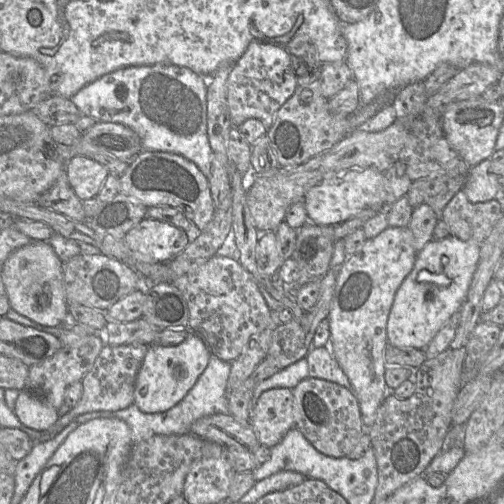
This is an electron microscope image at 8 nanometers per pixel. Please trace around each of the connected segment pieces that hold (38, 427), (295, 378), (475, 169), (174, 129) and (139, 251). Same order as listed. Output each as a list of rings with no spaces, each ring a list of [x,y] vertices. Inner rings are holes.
[[[27,390],[20,392],[13,411],[26,427],[43,433],[50,430],[60,417],[56,408]]]
[[[302,358],[260,382],[254,389],[251,407],[255,407],[257,400],[264,391],[272,388],[289,388],[293,390],[300,381],[307,377],[309,377],[307,359]]]
[[[489,159],[470,168],[462,189],[471,203],[482,203],[495,199],[500,189],[500,179],[491,171]]]
[[[155,64],[155,65],[141,65],[141,66],[129,66],[114,70],[109,72],[100,78],[94,80],[93,82],[85,85],[76,94],[74,94],[70,99],[77,106],[77,108],[83,113],[92,117],[97,122],[114,122],[121,123],[132,130],[134,130],[141,139],[142,149],[146,150],[156,150],[165,151],[180,154],[185,158],[189,159],[197,165],[200,171],[209,177],[210,161],[212,155],[214,154],[208,140],[207,134],[207,86],[208,79],[206,79],[201,74],[193,71],[190,68],[178,66],[174,64]]]
[[[145,217],[125,235],[124,242],[136,260],[166,263],[183,251],[190,241],[183,229]]]

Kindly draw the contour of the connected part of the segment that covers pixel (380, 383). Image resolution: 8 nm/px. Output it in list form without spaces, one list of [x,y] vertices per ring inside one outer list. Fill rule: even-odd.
[[[388,226],[374,238],[367,239],[362,248],[348,256],[345,262],[336,270],[337,280],[328,315],[329,346],[331,353],[347,375],[353,391],[359,401],[362,421],[365,429],[369,429],[375,419],[379,406],[390,391],[385,382],[386,364],[383,352],[388,344],[387,321],[395,298],[395,294],[412,271],[417,251],[414,247],[413,234],[407,227]]]

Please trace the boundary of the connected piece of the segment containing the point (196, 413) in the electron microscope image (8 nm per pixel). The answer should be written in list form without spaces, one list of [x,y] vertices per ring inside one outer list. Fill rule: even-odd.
[[[211,355],[207,367],[194,386],[177,405],[166,412],[145,413],[133,403],[125,409],[110,411],[108,414],[91,417],[90,420],[96,418],[117,418],[123,420],[131,430],[133,444],[155,435],[183,435],[191,433],[191,426],[196,420],[212,414],[229,413],[227,382],[230,370],[231,362],[223,361],[215,355]]]

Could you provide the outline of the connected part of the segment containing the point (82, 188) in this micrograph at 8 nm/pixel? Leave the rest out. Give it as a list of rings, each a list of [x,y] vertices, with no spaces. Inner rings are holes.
[[[84,155],[72,157],[65,165],[65,172],[72,189],[82,201],[95,197],[109,175],[104,165]]]

